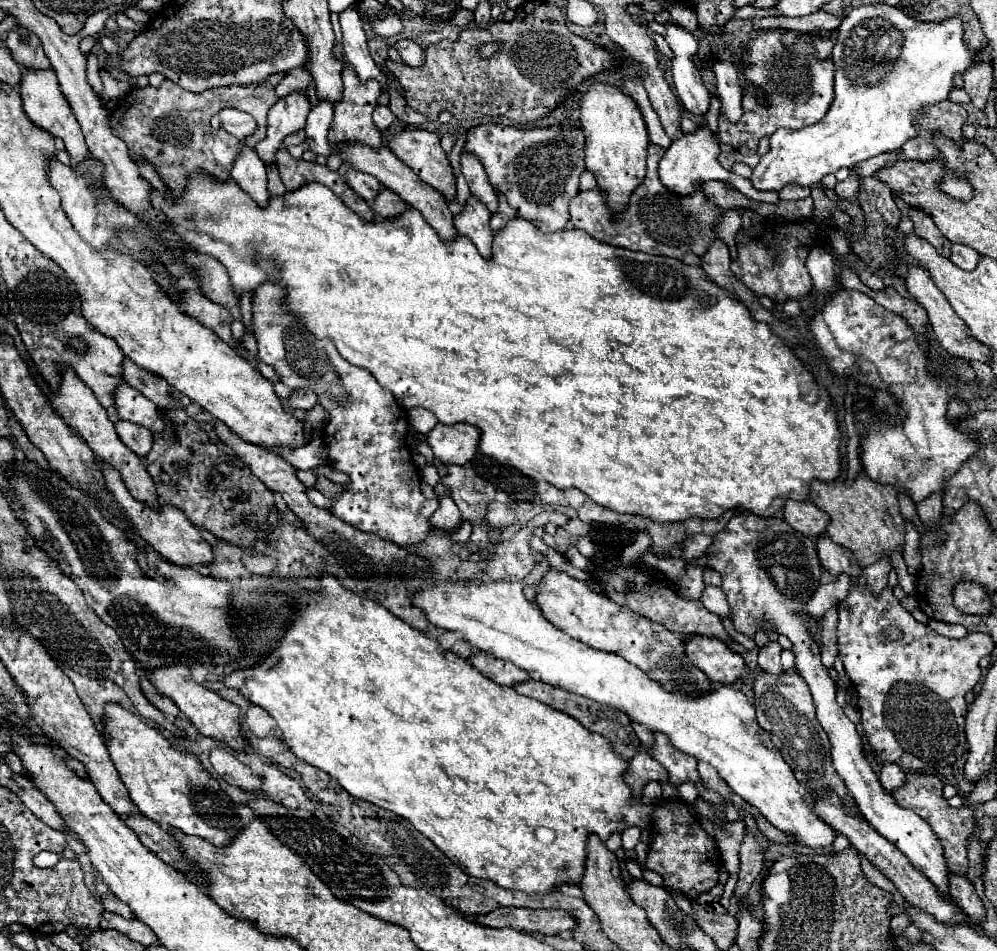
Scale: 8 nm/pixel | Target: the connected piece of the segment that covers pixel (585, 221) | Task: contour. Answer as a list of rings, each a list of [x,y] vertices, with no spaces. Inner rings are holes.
[[[650,144],[648,148],[648,172],[644,182],[634,190],[628,210],[620,212],[616,218],[608,210],[604,196],[600,190],[586,190],[578,192],[570,202],[570,222],[574,228],[588,232],[592,238],[622,246],[628,250],[638,250],[646,254],[662,254],[670,258],[682,258],[686,252],[702,254],[712,240],[716,240],[714,224],[722,216],[722,210],[718,210],[708,198],[702,194],[702,190],[696,190],[690,196],[672,196],[658,180],[658,162],[662,158],[664,150],[660,146]]]

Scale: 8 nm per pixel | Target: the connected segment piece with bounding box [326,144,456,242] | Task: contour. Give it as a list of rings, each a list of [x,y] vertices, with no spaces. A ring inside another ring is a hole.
[[[348,144],[348,146],[342,146],[338,152],[330,154],[328,160],[326,160],[326,166],[330,170],[334,170],[334,172],[340,172],[340,168],[346,168],[348,166],[348,168],[354,168],[354,170],[360,170],[360,172],[366,172],[366,174],[378,178],[386,188],[392,188],[392,192],[396,192],[408,206],[412,206],[418,212],[422,212],[424,220],[436,230],[436,234],[444,242],[454,240],[456,228],[452,224],[452,214],[448,210],[446,198],[438,190],[432,190],[432,186],[424,184],[402,160],[398,160],[398,156],[394,156],[392,150],[388,150],[388,148],[372,150],[370,146],[364,146],[364,144]]]

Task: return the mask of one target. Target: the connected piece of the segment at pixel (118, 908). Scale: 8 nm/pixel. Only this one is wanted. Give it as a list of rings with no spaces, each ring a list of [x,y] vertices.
[[[102,880],[96,882],[96,890],[98,890],[98,896],[100,896],[100,902],[102,902],[104,910],[108,910],[112,914],[120,914],[122,918],[136,918],[134,912],[124,902],[120,902]]]

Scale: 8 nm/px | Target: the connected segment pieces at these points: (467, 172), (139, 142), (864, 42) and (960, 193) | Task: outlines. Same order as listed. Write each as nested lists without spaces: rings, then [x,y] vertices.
[[[468,152],[460,154],[460,164],[462,164],[462,174],[470,186],[470,192],[476,200],[480,200],[490,212],[496,212],[496,192],[488,182],[488,176],[478,162],[476,156],[470,156]]]
[[[164,80],[158,88],[146,86],[130,90],[124,98],[120,98],[118,106],[112,110],[110,126],[112,134],[126,142],[134,162],[150,162],[160,180],[172,192],[182,196],[190,174],[206,172],[218,182],[228,180],[232,164],[242,150],[242,144],[234,138],[214,138],[210,118],[222,108],[236,108],[252,114],[258,122],[258,130],[245,139],[245,144],[254,148],[266,136],[266,114],[276,100],[278,96],[274,86],[268,82],[258,86],[228,86],[194,94],[180,88],[172,80]]]
[[[886,4],[852,8],[838,28],[838,42],[832,52],[832,62],[836,66],[834,102],[820,122],[796,131],[779,128],[770,136],[770,150],[760,158],[752,172],[752,186],[756,190],[776,192],[780,192],[786,184],[814,186],[822,180],[822,176],[834,174],[840,168],[852,168],[872,156],[900,150],[906,140],[916,136],[912,118],[920,114],[926,104],[946,100],[954,86],[954,74],[964,74],[978,60],[976,52],[966,50],[962,34],[960,18],[944,22],[916,22],[902,10]]]
[[[946,174],[944,176],[944,180],[942,180],[942,190],[944,192],[948,192],[952,198],[956,198],[956,200],[968,200],[968,198],[972,198],[972,186],[970,186],[970,182],[964,178],[964,176],[954,176],[954,174]]]

